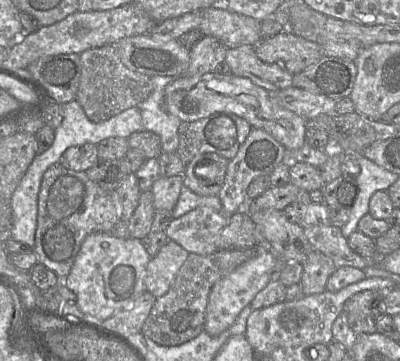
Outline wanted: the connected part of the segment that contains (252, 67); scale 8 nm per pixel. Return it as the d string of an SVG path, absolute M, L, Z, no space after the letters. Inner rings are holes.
M255 47L228 49L225 62L229 66L231 74L235 76L248 78L269 92L282 90L265 80L265 63L257 57Z

